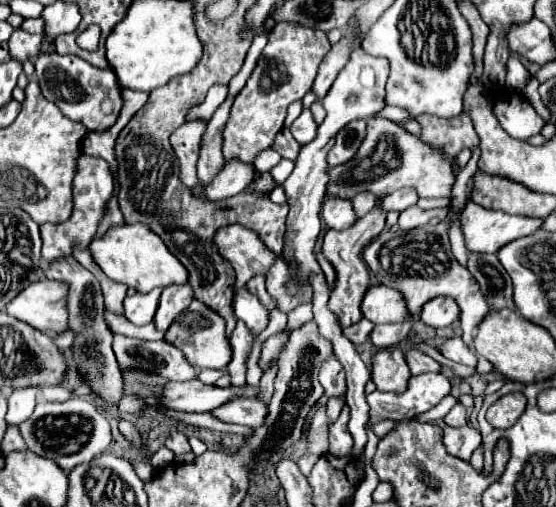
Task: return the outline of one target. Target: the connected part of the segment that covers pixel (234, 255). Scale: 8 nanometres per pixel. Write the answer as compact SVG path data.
M228 225L222 227L216 237L214 243L218 245L220 253L232 261L234 269L236 269L236 289L242 287L248 279L256 277L260 273L260 265L264 263L264 275L268 273L272 261L276 261L276 253L272 253L262 239L258 237L258 233L252 233L250 229L244 229L242 225Z

